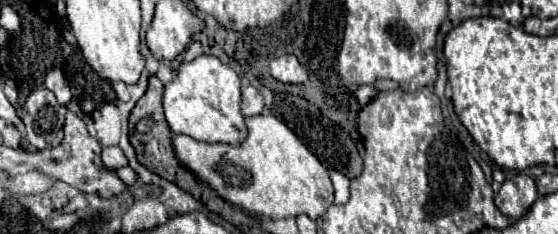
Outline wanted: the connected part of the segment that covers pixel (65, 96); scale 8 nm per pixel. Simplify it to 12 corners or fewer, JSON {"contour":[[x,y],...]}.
{"contour":[[59,68],[47,74],[45,86],[61,104],[71,100],[69,82]]}

